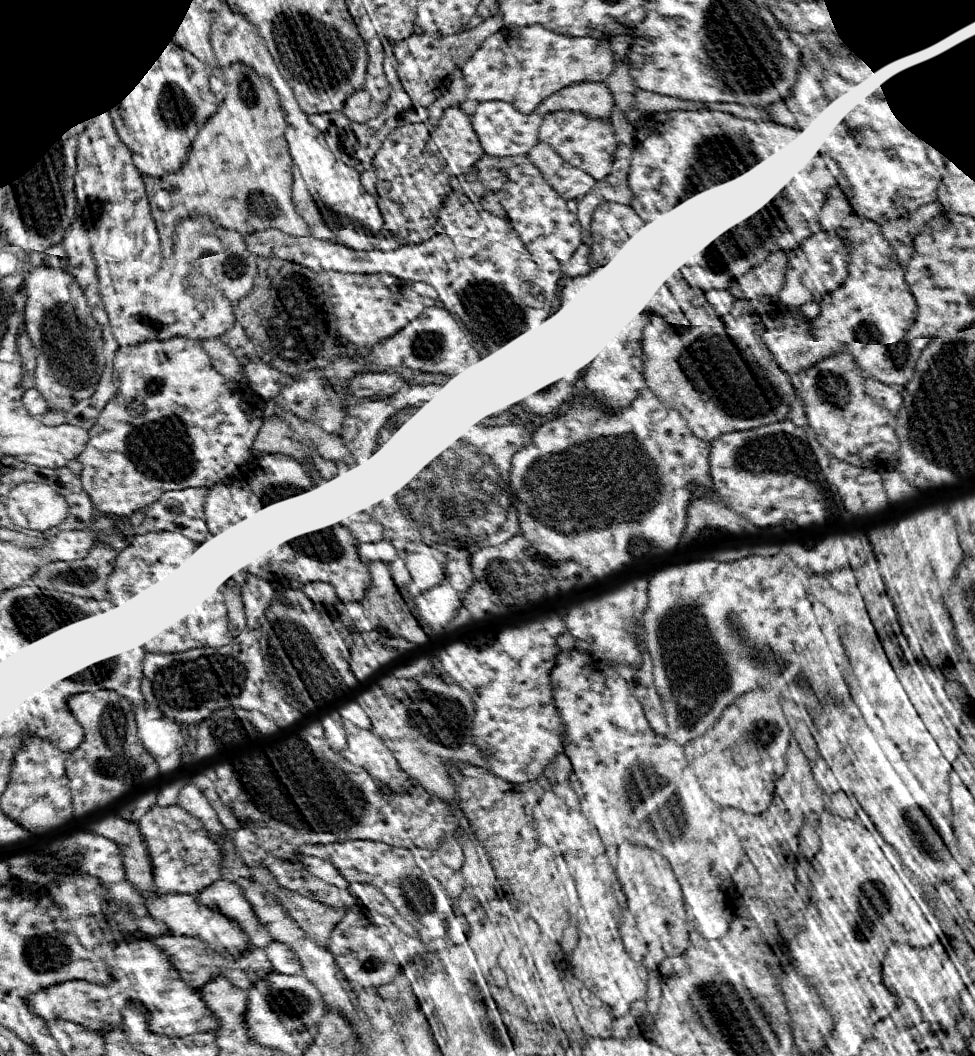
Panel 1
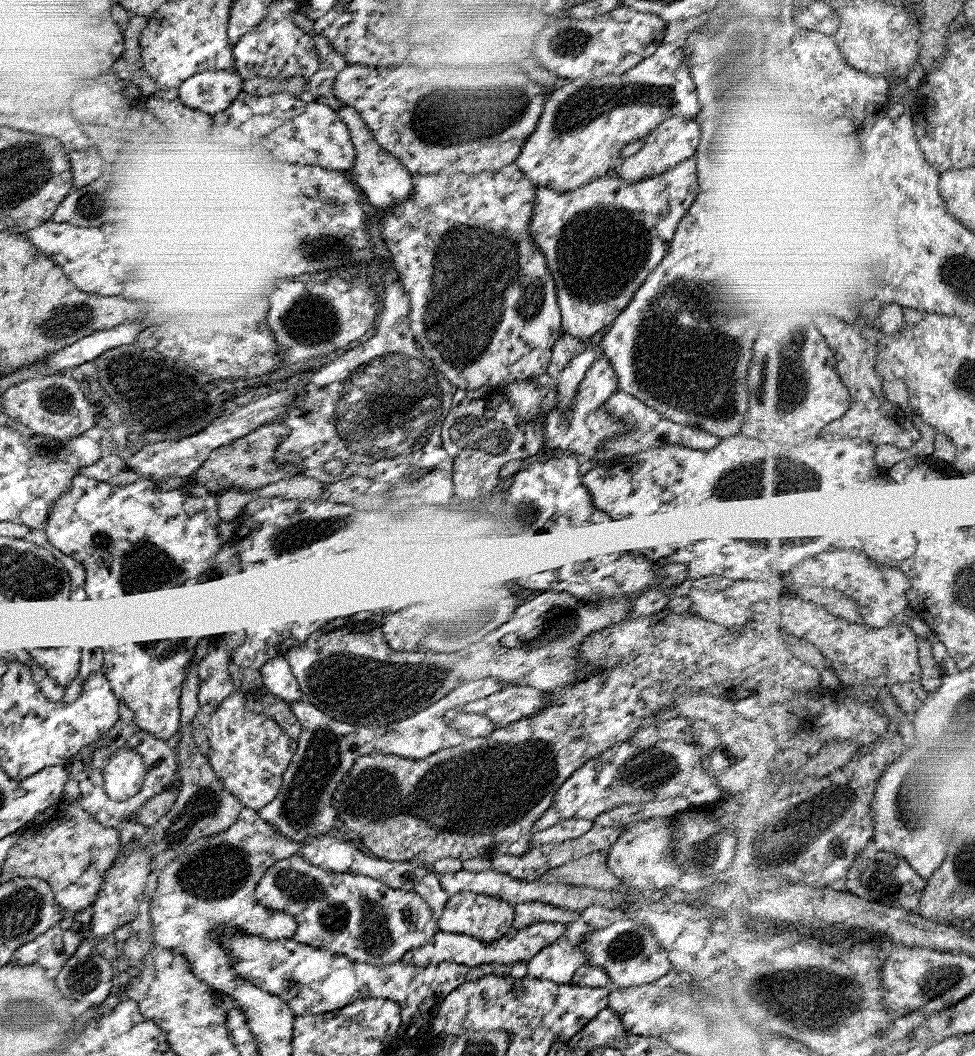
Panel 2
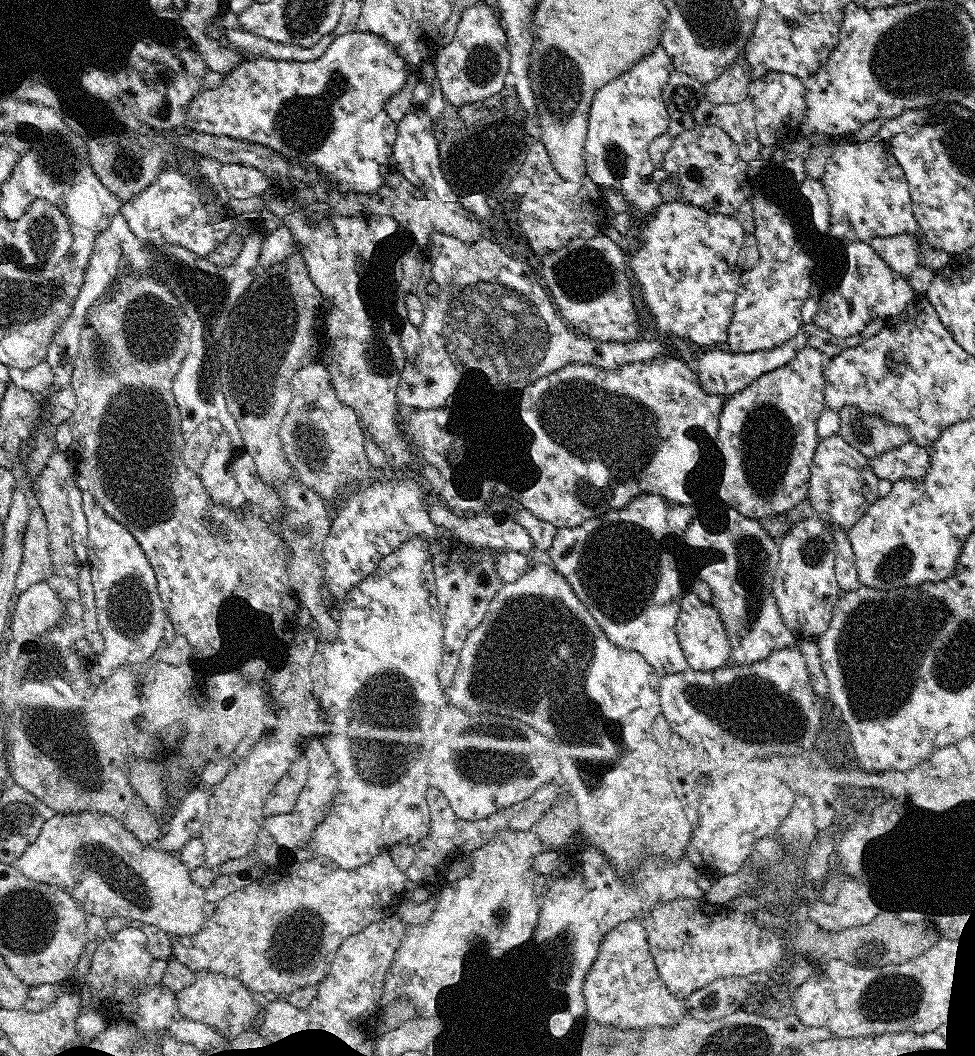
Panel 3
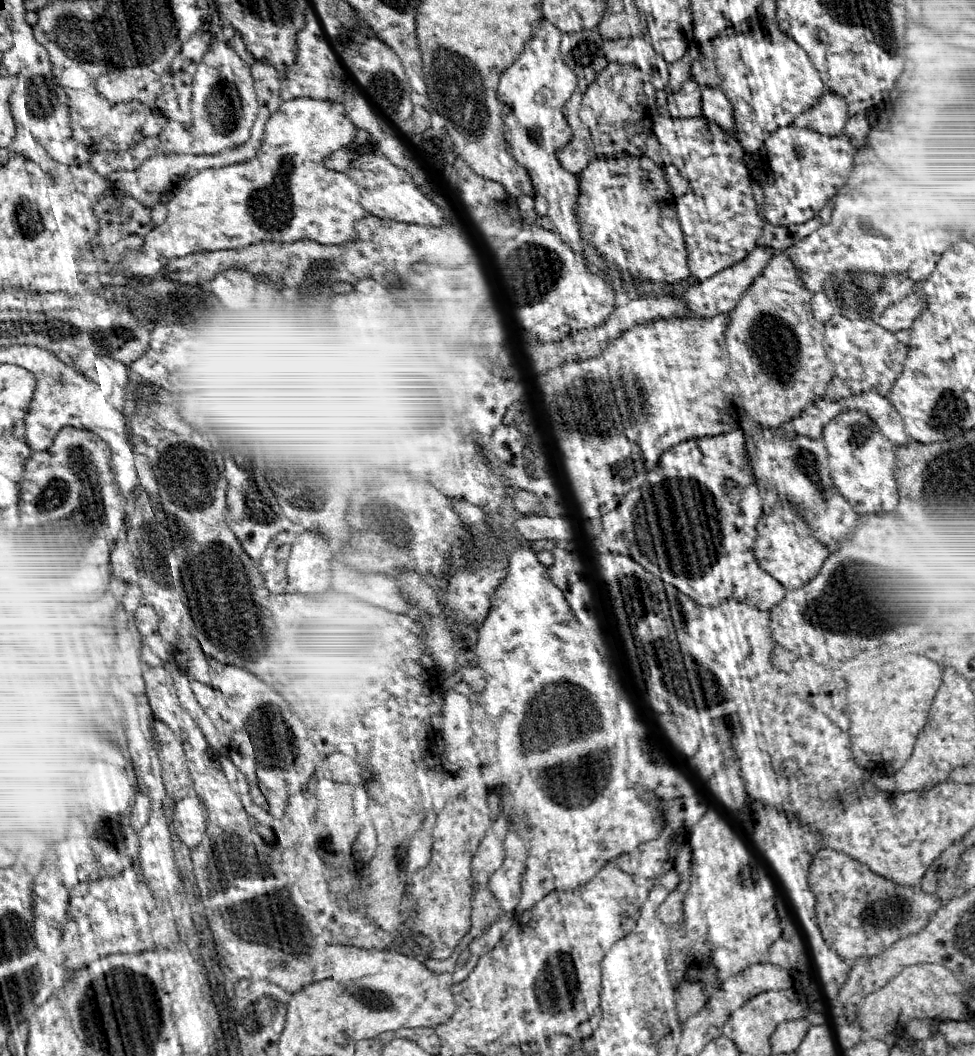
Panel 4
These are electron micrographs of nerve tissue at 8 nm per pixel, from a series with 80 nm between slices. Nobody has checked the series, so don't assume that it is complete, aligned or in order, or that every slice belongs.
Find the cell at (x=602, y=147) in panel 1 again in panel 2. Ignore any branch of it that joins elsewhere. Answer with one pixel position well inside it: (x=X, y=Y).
(x=275, y=48)

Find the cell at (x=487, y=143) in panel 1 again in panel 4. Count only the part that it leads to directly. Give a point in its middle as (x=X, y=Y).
(x=717, y=108)

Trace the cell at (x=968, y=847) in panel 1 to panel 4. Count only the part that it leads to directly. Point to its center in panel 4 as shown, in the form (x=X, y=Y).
(x=862, y=915)

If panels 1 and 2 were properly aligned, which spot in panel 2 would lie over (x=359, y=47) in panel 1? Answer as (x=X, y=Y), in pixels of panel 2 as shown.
(x=45, y=135)

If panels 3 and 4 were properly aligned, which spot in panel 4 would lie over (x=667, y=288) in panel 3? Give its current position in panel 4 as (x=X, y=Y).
(x=611, y=251)

